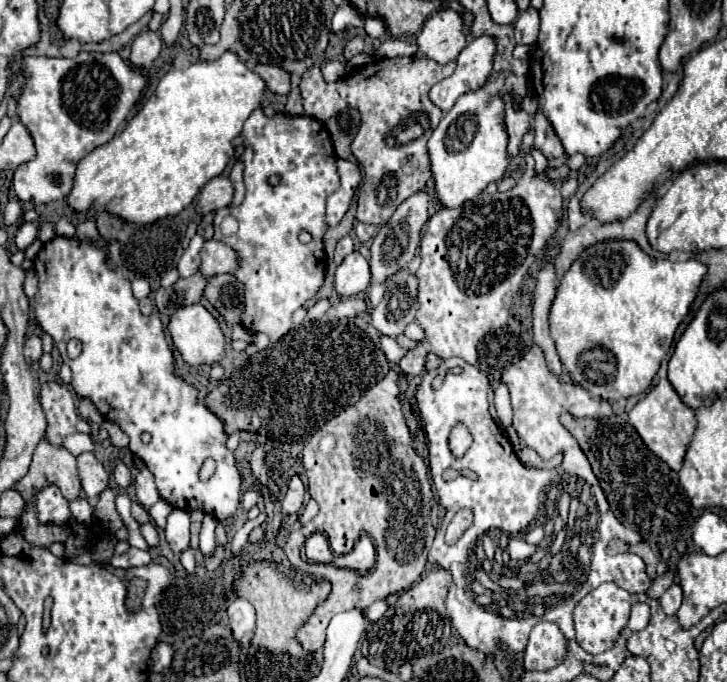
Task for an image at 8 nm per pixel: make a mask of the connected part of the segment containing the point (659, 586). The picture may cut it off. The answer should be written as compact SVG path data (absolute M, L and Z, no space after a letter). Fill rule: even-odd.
M666 571L664 575L660 575L660 577L654 579L652 587L648 589L648 595L654 597L654 599L658 599L658 597L660 597L672 583L674 583L674 573L672 573L672 571Z

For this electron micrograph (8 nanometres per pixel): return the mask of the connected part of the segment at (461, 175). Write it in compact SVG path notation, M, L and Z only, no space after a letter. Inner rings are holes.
M498 73L496 79L486 83L482 89L464 93L454 103L454 107L442 117L440 125L428 139L428 157L430 171L434 177L434 191L444 207L460 207L464 201L470 201L472 197L480 195L488 183L502 179L502 175L506 173L508 135L502 123L504 103L500 99L506 91L528 95L528 79L516 77L512 73Z

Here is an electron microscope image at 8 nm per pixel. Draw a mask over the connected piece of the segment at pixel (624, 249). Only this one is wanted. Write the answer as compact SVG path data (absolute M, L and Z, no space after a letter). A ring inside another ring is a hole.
M614 239L586 247L562 275L548 315L552 339L570 377L582 389L588 389L592 395L606 401L620 401L644 393L672 347L674 333L696 297L704 273L706 267L696 259L654 259L634 241Z

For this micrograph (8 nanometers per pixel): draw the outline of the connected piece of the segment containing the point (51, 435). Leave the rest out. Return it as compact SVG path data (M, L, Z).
M56 381L44 383L40 389L40 405L48 421L44 439L48 439L52 445L60 447L66 435L72 435L72 433L94 435L92 425L76 413L74 395L68 385L56 383Z

